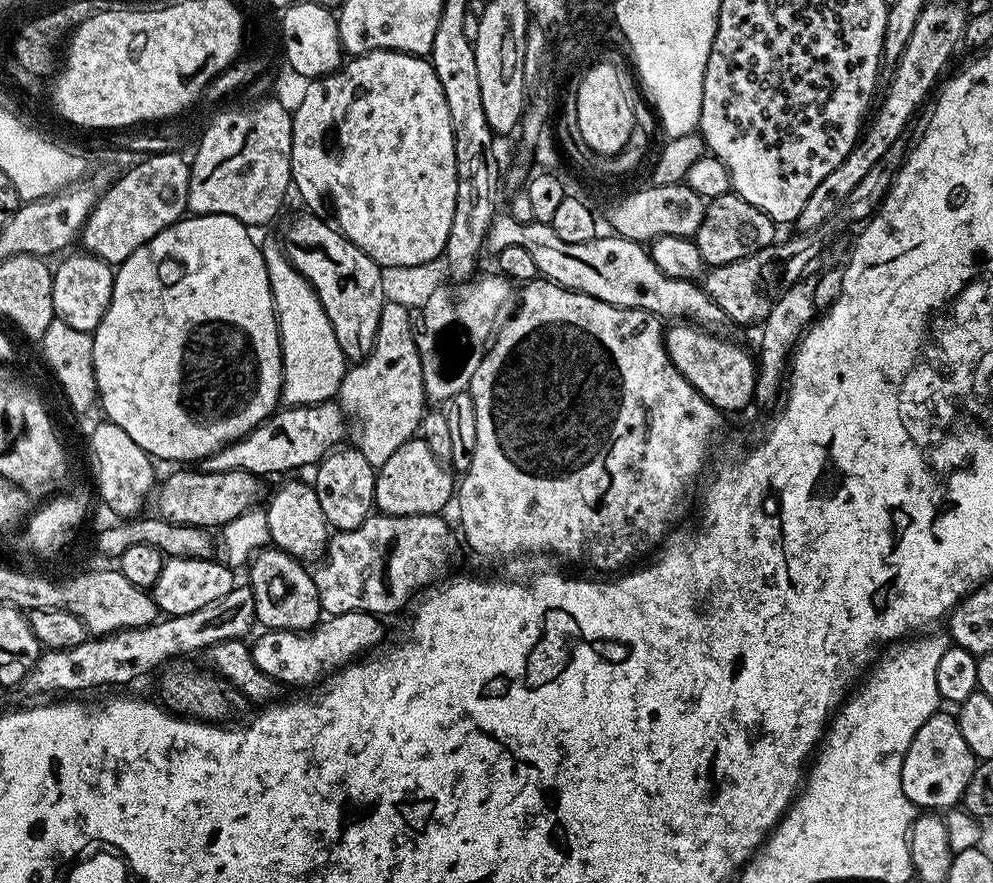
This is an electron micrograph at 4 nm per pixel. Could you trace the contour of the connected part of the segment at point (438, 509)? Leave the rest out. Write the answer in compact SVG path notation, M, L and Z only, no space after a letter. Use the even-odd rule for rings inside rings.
M423 438L402 442L386 462L376 469L375 507L385 516L413 516L414 514L443 513L447 504L454 500L454 476L447 472L445 465L426 446Z

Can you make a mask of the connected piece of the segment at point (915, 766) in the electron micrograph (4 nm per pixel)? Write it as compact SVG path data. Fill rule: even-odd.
M937 710L914 734L914 742L906 750L906 758L902 762L902 790L906 798L920 810L951 810L963 801L966 782L974 774L977 766L976 755L966 746L966 738L962 738L962 730L958 726L955 715L950 711Z

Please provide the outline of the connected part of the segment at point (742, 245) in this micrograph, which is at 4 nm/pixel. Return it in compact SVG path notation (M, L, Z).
M729 194L725 197L715 196L707 201L704 209L704 221L694 237L698 253L705 265L713 268L738 259L744 259L763 247L770 246L777 239L778 225L758 206L750 206L741 196Z

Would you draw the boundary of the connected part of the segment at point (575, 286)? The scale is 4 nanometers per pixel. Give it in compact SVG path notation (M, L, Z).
M500 214L490 226L486 248L489 253L495 254L506 250L506 246L522 246L522 250L533 256L534 266L538 266L543 279L598 298L616 308L641 309L662 320L686 319L718 334L728 334L733 330L734 323L703 287L695 281L672 278L662 273L641 241L607 235L597 235L590 242L562 242L562 238L554 234L551 224L539 224L537 220L517 222L513 216Z

